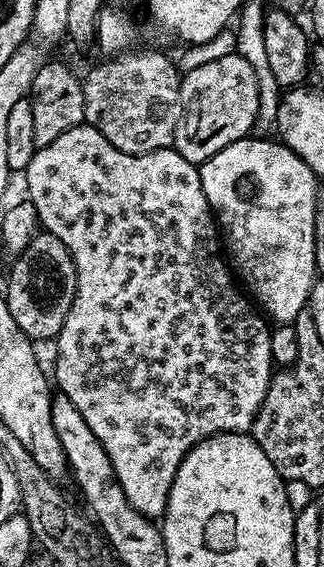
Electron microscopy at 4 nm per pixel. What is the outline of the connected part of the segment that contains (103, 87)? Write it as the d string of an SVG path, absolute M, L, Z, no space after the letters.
M132 48L130 51L116 53L103 59L82 78L85 95L86 124L101 131L115 147L126 153L152 153L158 149L170 149L175 143L175 133L179 129L179 120L183 114L181 107L181 74L174 60L163 53L154 53L151 49Z

